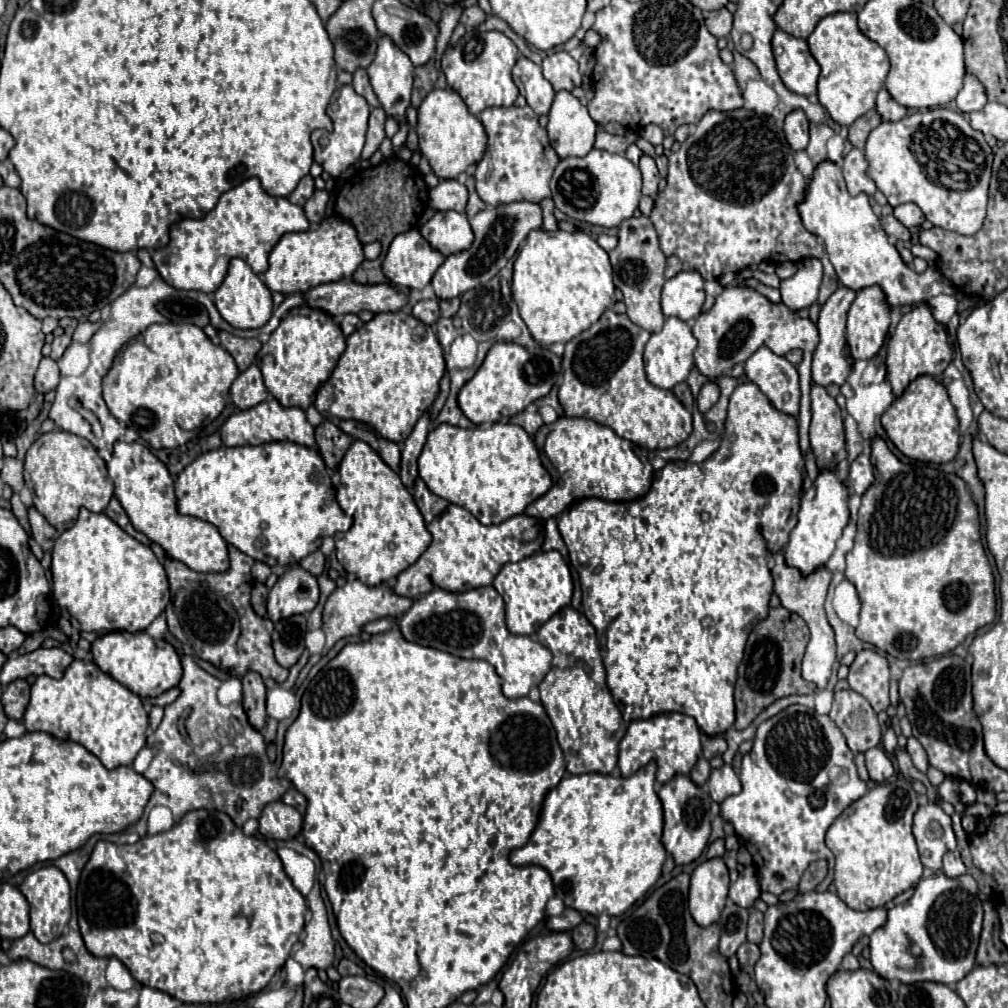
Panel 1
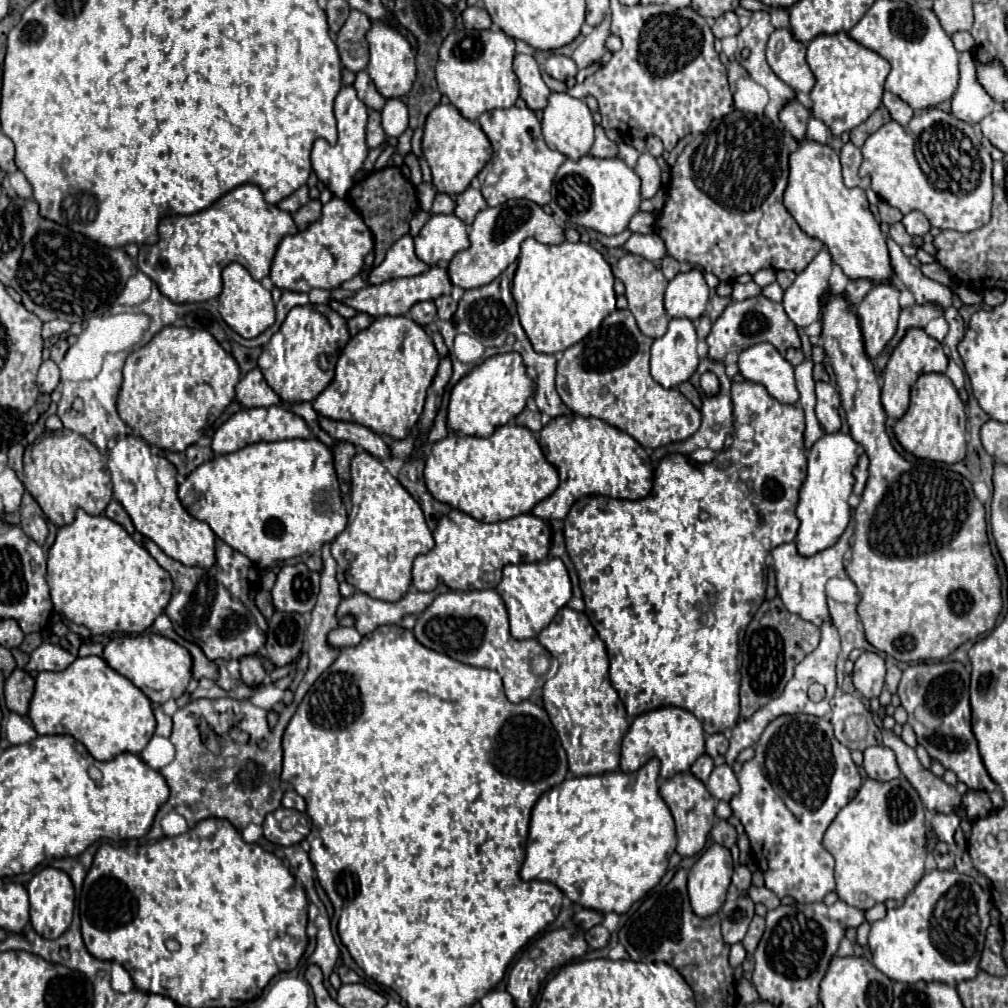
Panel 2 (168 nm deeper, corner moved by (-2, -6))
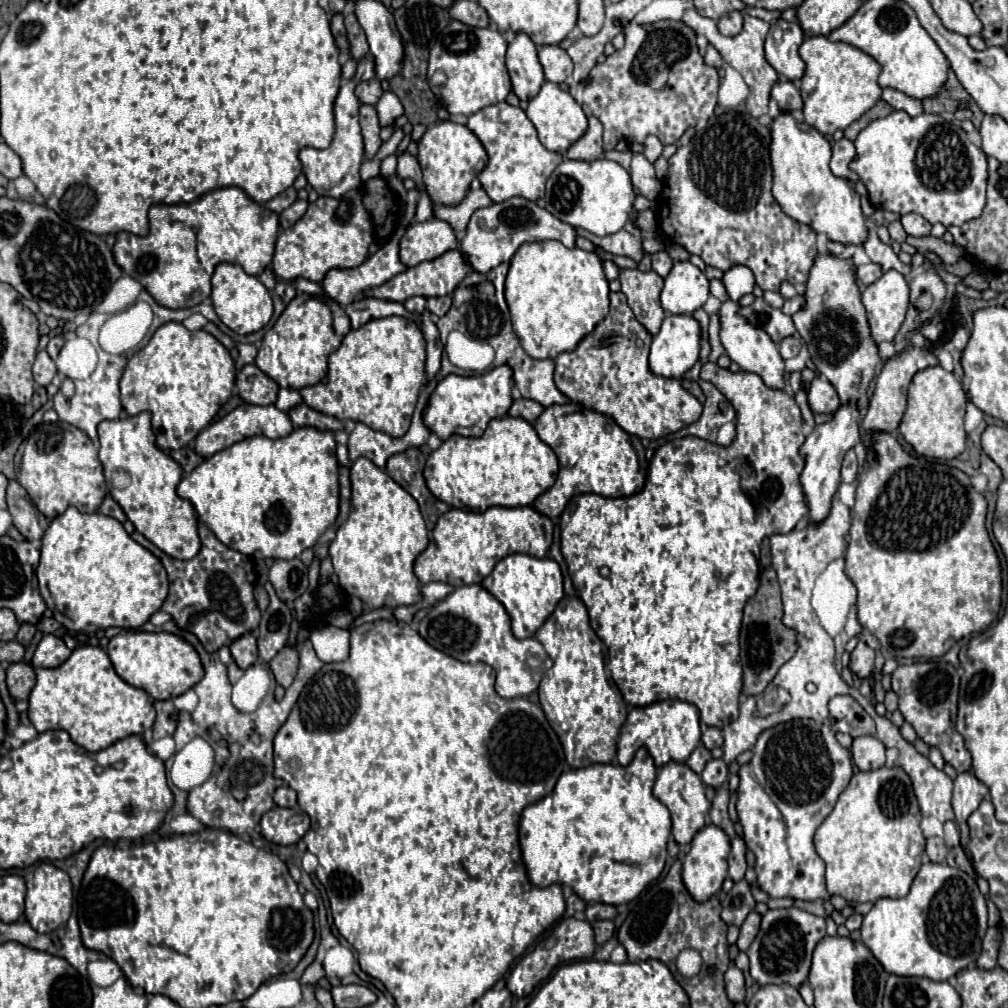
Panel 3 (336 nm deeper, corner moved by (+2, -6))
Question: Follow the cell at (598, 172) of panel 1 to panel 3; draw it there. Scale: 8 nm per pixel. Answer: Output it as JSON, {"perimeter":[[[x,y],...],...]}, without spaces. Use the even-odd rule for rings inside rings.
{"perimeter":[[[600,158],[594,162],[562,160],[562,164],[550,174],[546,182],[546,210],[558,220],[584,228],[596,236],[608,236],[618,232],[626,222],[634,204],[634,190],[628,172],[612,160]]]}

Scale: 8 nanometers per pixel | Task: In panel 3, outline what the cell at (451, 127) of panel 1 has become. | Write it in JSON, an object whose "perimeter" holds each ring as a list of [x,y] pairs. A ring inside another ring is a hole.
{"perimeter":[[[452,120],[436,122],[432,128],[426,130],[422,140],[418,142],[418,162],[424,174],[424,186],[434,204],[456,206],[466,196],[470,182],[476,178],[476,164],[480,160],[488,160],[488,154],[480,140],[462,124]]]}

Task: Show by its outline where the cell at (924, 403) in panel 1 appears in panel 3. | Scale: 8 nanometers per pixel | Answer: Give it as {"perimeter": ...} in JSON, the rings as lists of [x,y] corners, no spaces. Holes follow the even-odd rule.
{"perimeter":[[[930,366],[914,374],[908,388],[908,408],[900,422],[900,432],[904,440],[922,456],[930,458],[956,458],[964,452],[966,430],[964,430],[964,412],[968,396],[962,384],[954,378],[952,372],[946,372],[942,366]]]}

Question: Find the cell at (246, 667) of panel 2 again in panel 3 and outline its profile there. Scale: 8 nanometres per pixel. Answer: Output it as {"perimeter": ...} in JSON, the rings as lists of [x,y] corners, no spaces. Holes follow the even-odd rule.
{"perimeter":[[[252,632],[236,638],[232,644],[230,644],[230,652],[232,652],[232,658],[234,662],[244,668],[244,666],[252,666],[258,658],[258,648],[256,648],[256,636]]]}

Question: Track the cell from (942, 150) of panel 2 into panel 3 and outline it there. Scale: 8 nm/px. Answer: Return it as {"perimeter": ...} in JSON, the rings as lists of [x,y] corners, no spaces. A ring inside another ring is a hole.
{"perimeter":[[[894,110],[886,118],[872,120],[858,134],[854,146],[856,158],[850,162],[850,168],[860,176],[860,180],[868,188],[868,196],[874,208],[898,214],[916,212],[924,216],[930,224],[940,222],[944,226],[960,226],[982,214],[988,180],[986,154],[968,140],[958,120],[944,120],[940,114],[920,114],[912,118],[904,110]]]}

